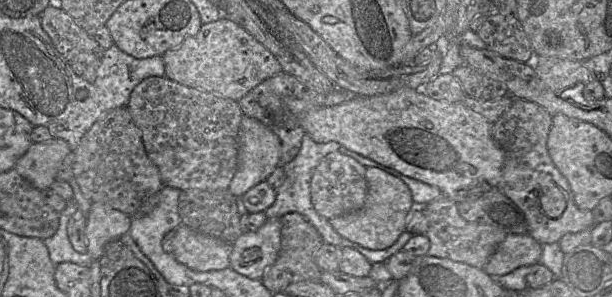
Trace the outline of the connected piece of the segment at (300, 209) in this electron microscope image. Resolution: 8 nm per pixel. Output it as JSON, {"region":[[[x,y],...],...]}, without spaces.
{"region":[[[307,133],[302,137],[302,143],[298,154],[283,166],[285,180],[276,190],[275,202],[265,210],[267,218],[282,218],[290,212],[297,212],[305,216],[319,232],[324,243],[338,246],[343,237],[340,236],[330,224],[330,221],[321,216],[314,208],[311,201],[310,184],[313,173],[320,161],[329,153],[339,150],[341,145],[336,141],[326,143],[315,142]]]}

